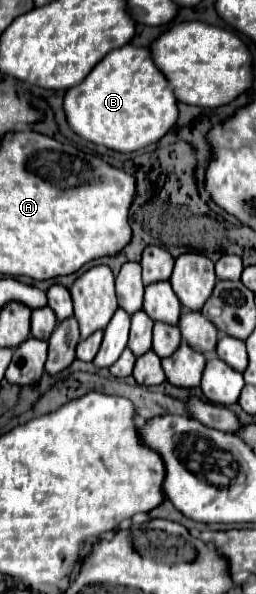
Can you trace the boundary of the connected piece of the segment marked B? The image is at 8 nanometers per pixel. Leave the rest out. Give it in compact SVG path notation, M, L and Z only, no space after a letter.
M135 45L111 51L83 83L71 87L65 95L65 113L77 135L121 153L133 151L133 143L159 141L179 117L173 87L157 69L151 49Z

